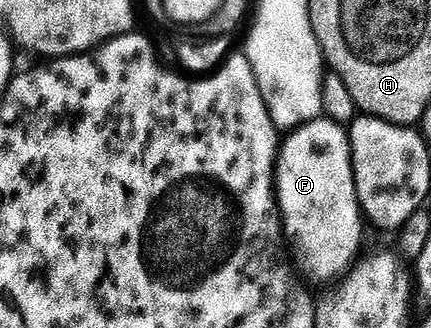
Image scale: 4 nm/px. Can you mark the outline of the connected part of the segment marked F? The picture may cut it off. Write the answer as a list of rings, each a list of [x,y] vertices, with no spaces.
[[[326,116],[315,118],[304,126],[296,126],[282,139],[276,185],[277,201],[293,251],[294,265],[312,283],[329,282],[346,275],[360,255],[359,245],[363,242],[365,227],[355,191],[348,131]]]

